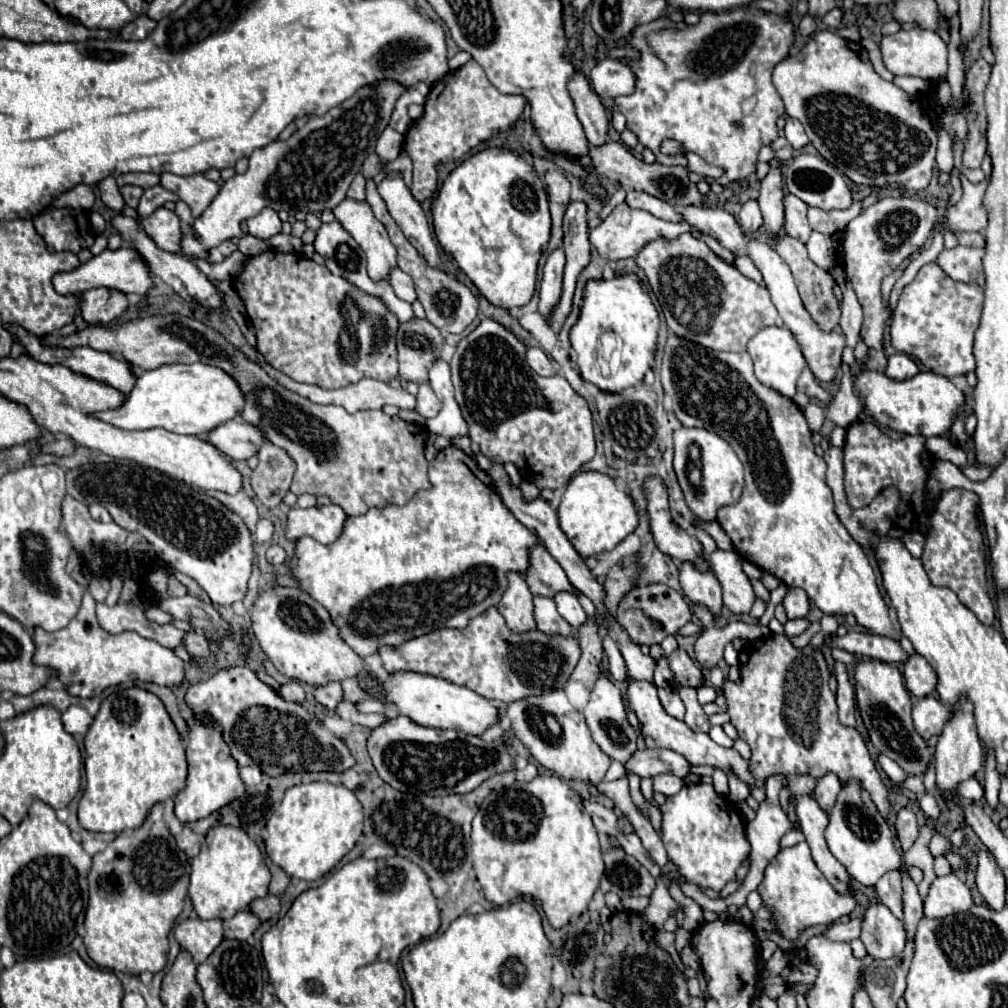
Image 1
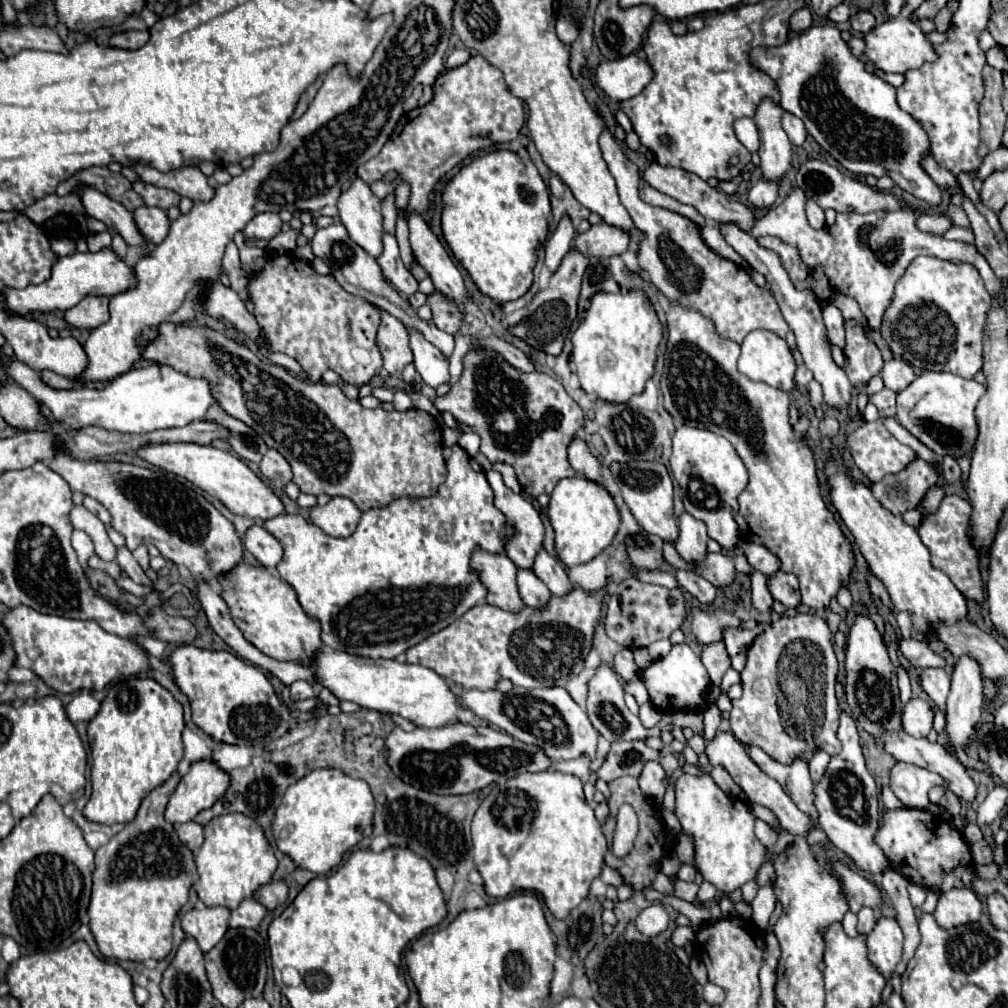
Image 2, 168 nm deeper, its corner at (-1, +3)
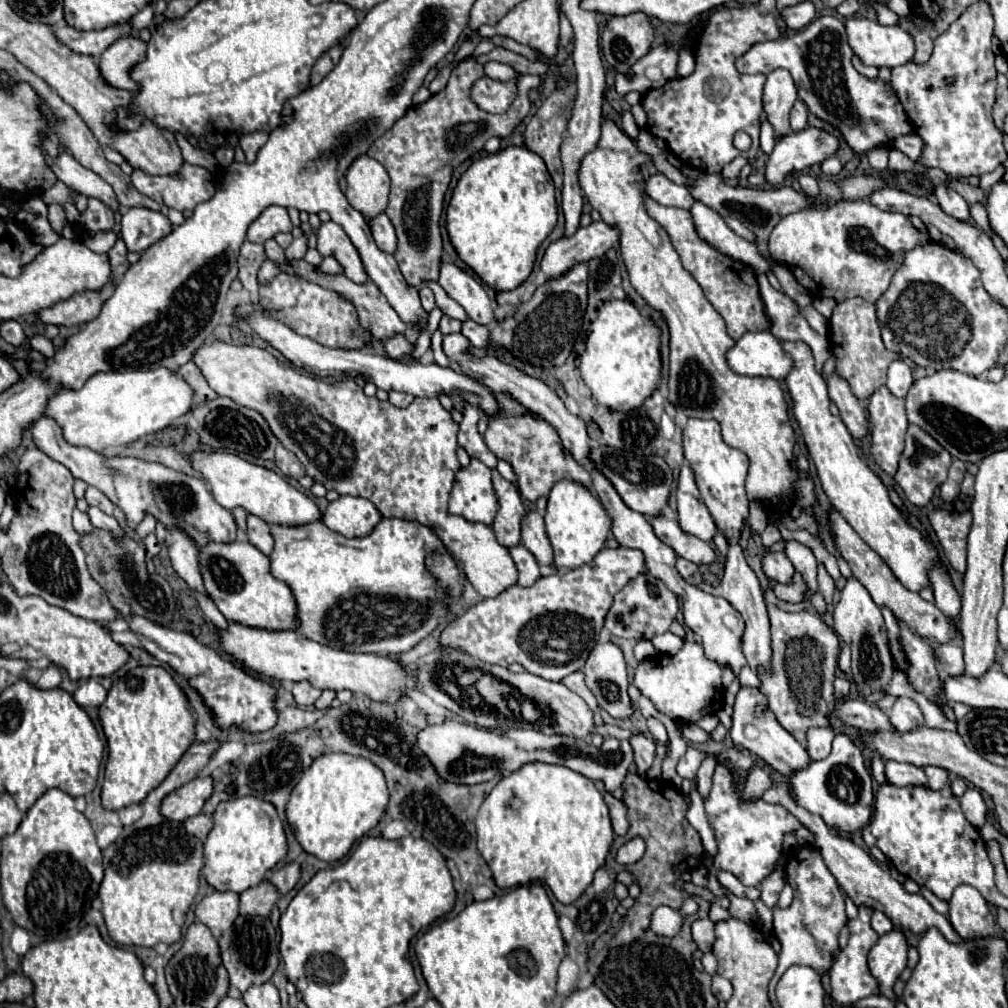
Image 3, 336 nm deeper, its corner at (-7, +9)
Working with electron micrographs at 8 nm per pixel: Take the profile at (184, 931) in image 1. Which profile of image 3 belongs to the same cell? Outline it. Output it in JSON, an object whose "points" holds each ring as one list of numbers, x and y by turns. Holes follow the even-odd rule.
{"points":[[215,891,211,895,205,895,201,903,195,907,195,917,199,923,207,925,215,939,219,939,237,919,239,911,239,895,231,891]]}

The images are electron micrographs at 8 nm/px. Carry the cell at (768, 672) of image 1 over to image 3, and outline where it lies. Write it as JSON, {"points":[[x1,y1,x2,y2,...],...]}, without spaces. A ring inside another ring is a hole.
{"points":[[767,605,771,619,771,663,767,667,757,667,757,677,761,681,759,693,767,697,767,709,775,715,775,719,787,729,801,745,807,743,807,729,811,727,829,727,831,713,837,709,837,699,833,693,833,681,837,671,839,657,839,637,837,633,813,611,787,613,777,605]]}

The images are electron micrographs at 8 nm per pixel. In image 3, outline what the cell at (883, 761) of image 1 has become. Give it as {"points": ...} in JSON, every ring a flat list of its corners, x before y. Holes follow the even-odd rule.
{"points":[[885,761,885,773,887,773,889,783,895,785,895,787,909,787,909,785,929,787,925,771,917,765,911,765,911,763]]}

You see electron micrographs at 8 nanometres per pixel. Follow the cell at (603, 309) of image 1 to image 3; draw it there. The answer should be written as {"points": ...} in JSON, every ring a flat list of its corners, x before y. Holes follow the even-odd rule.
{"points":[[629,299,605,301,597,319,591,323,579,371,593,397,609,409,635,409,655,389,661,375,661,329,653,319,643,317]]}

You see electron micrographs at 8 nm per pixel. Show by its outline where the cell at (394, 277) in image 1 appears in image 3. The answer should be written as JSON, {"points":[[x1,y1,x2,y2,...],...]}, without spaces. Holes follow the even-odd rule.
{"points":[[381,213,379,217,375,217,371,221,371,233,373,233,373,239,377,243,377,247,385,253,395,253,397,251,397,235,395,235,395,227,391,225,389,217,385,213]]}

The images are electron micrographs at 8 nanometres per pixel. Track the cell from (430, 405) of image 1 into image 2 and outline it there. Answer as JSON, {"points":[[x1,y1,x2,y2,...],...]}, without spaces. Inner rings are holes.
{"points":[[469,351,465,355,465,369,455,387,445,397,437,397,433,403,439,411,451,411,453,417,459,423,459,429,463,433,477,433,481,437,481,453,491,463,507,463,515,469,519,485,523,487,523,493,529,497,539,497,541,493,551,493,553,487,563,477,573,477,575,471,567,461,567,445,575,437,575,433,583,427,583,411,581,407,567,395,563,385,539,371,533,373,521,373,513,369,505,359,501,359,497,353,489,351]]}

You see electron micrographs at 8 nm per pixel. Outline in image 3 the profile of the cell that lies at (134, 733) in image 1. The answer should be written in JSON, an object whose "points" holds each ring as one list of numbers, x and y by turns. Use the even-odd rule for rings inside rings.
{"points":[[135,667,121,677,109,689,105,703,99,707,99,721,107,737,109,751,105,763,105,783,101,789,101,805,111,811,141,803,149,791,163,783,195,737,195,719,187,709,187,697,163,667]]}

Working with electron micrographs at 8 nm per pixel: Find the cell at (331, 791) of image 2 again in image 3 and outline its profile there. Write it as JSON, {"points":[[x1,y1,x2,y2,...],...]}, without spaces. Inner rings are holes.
{"points":[[327,753,317,757,303,773,287,801,287,823,299,845,321,861,335,863,343,859,351,845,367,835,383,817,389,801,383,771,365,757,347,753]]}

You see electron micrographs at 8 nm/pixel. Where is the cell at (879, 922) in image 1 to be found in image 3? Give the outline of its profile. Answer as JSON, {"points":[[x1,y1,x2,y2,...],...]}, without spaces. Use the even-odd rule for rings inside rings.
{"points":[[893,929,879,937,869,951,869,969,879,981,881,995,893,999,893,983,907,965,907,939,901,929]]}

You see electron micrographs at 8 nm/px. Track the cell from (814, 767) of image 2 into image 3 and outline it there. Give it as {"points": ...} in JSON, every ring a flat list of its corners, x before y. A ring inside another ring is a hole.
{"points":[[813,727,807,731,807,753,813,761,821,761,831,753,831,743,833,743,833,729,819,729]]}

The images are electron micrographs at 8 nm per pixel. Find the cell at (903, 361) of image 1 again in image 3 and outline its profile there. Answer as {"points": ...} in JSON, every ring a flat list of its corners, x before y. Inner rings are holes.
{"points":[[893,361,889,365,889,373,887,373,887,387,891,389,891,393,895,393,897,397,905,397,909,387,913,385,913,371,905,361]]}

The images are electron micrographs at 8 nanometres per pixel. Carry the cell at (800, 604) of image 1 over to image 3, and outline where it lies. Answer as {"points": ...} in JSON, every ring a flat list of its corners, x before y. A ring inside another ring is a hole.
{"points":[[769,553,763,557,763,573,775,583,791,583,795,569,791,561,783,557,783,553]]}

